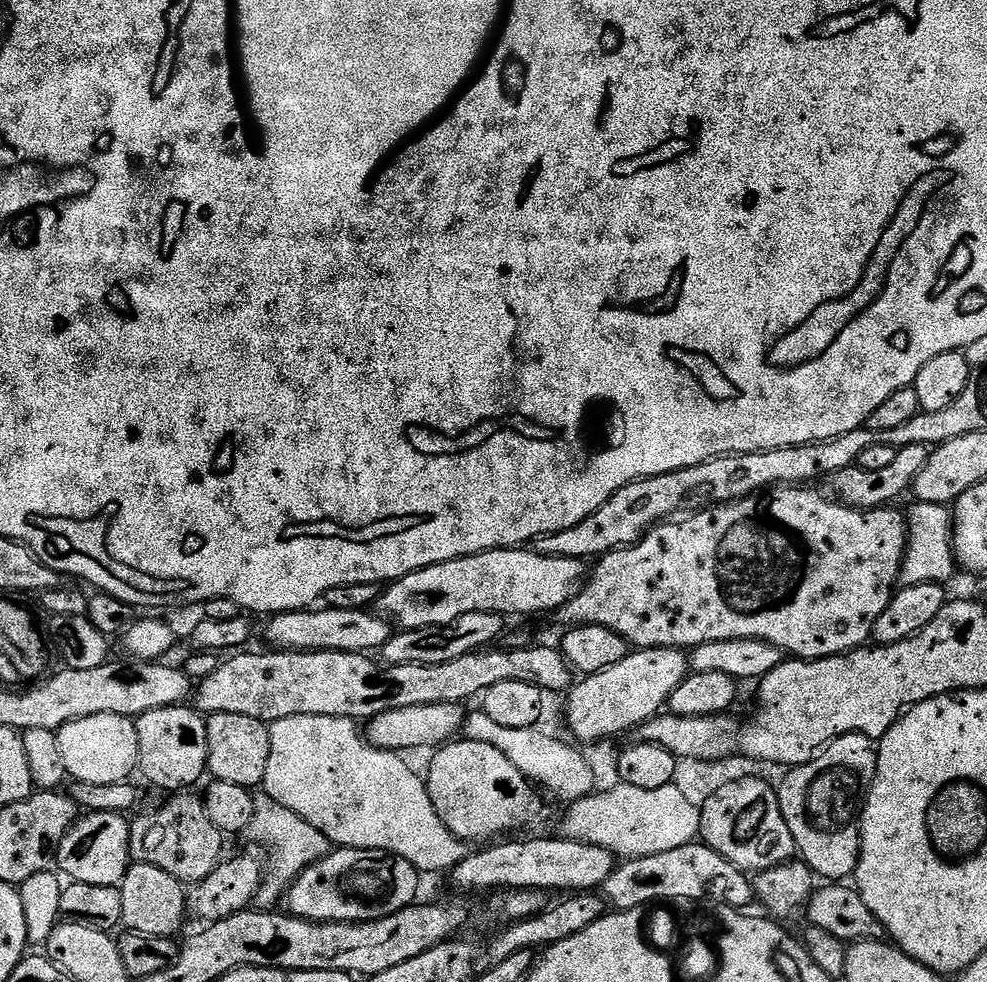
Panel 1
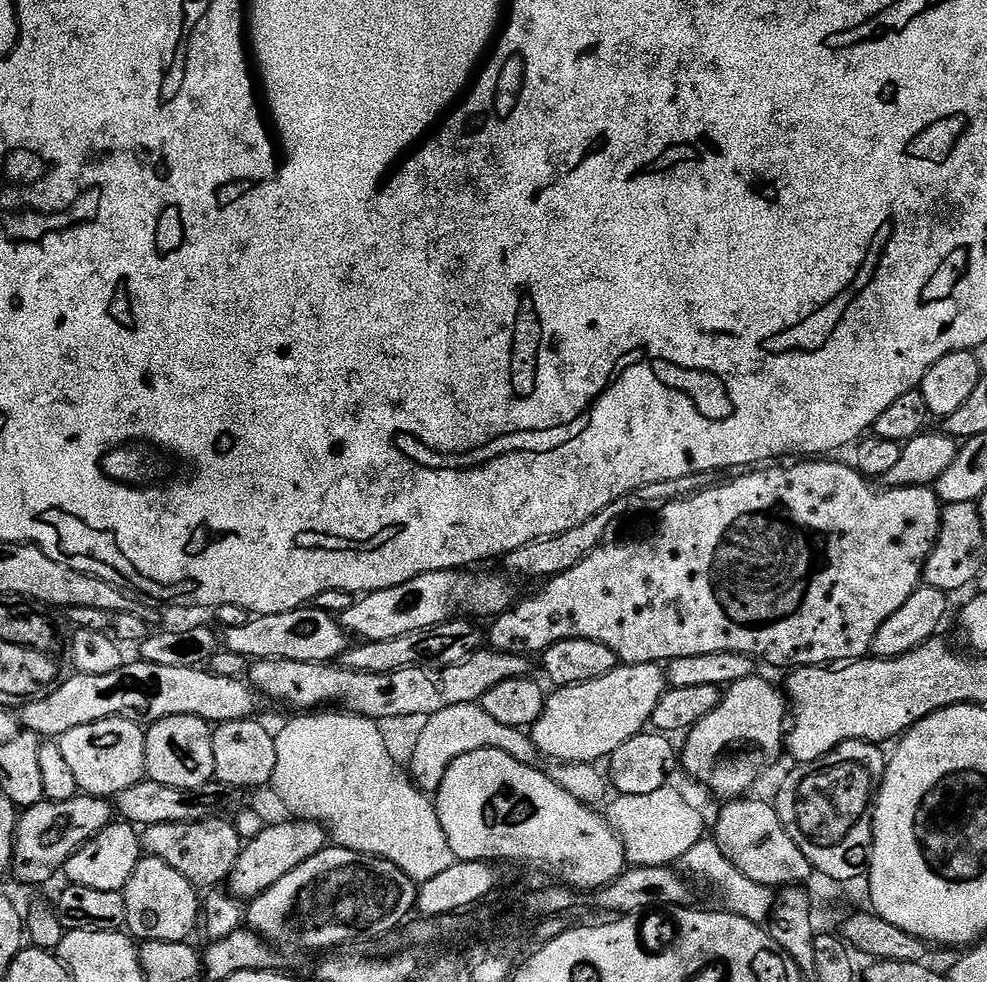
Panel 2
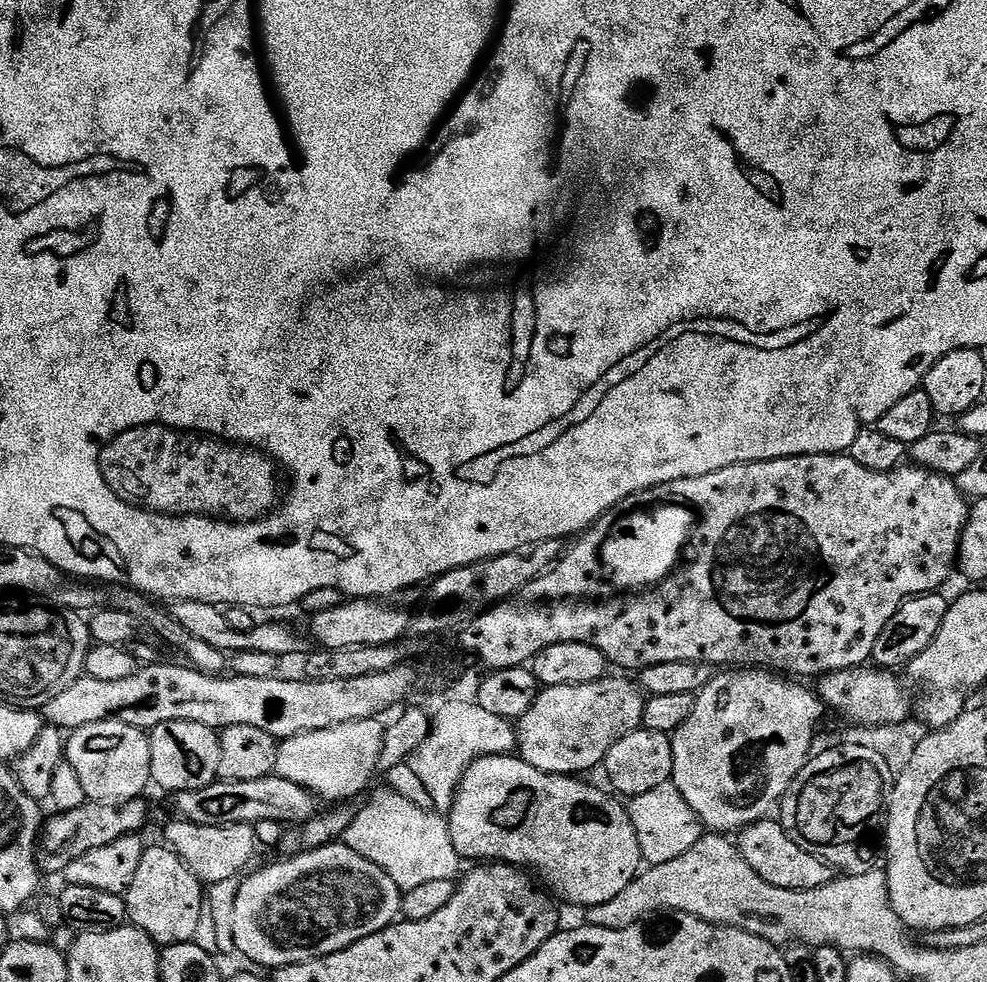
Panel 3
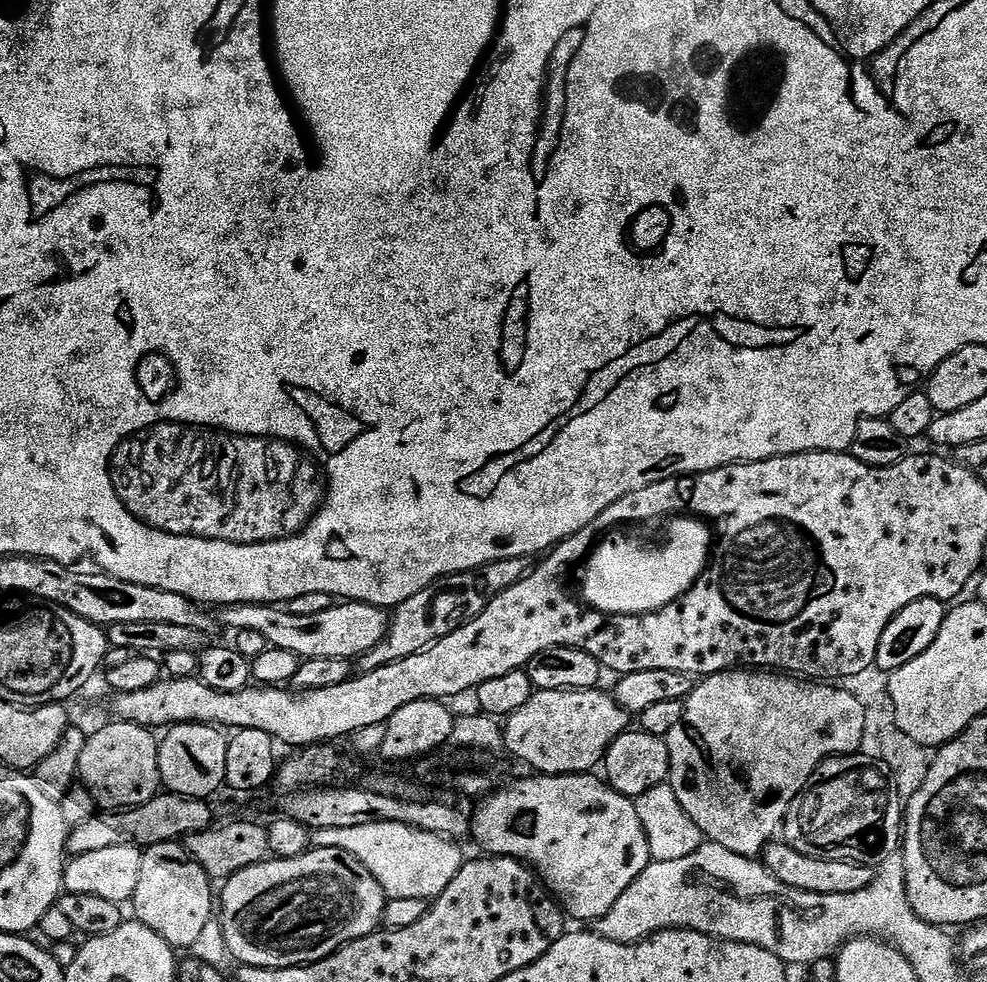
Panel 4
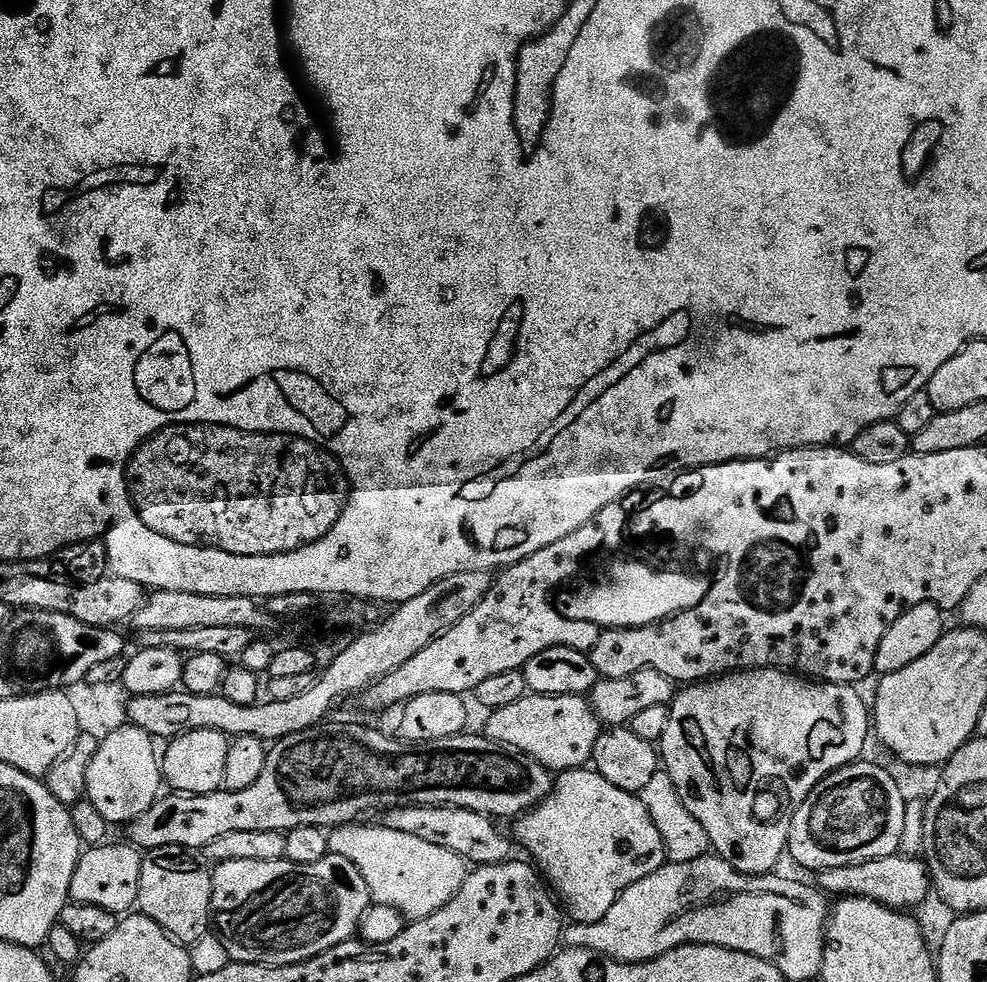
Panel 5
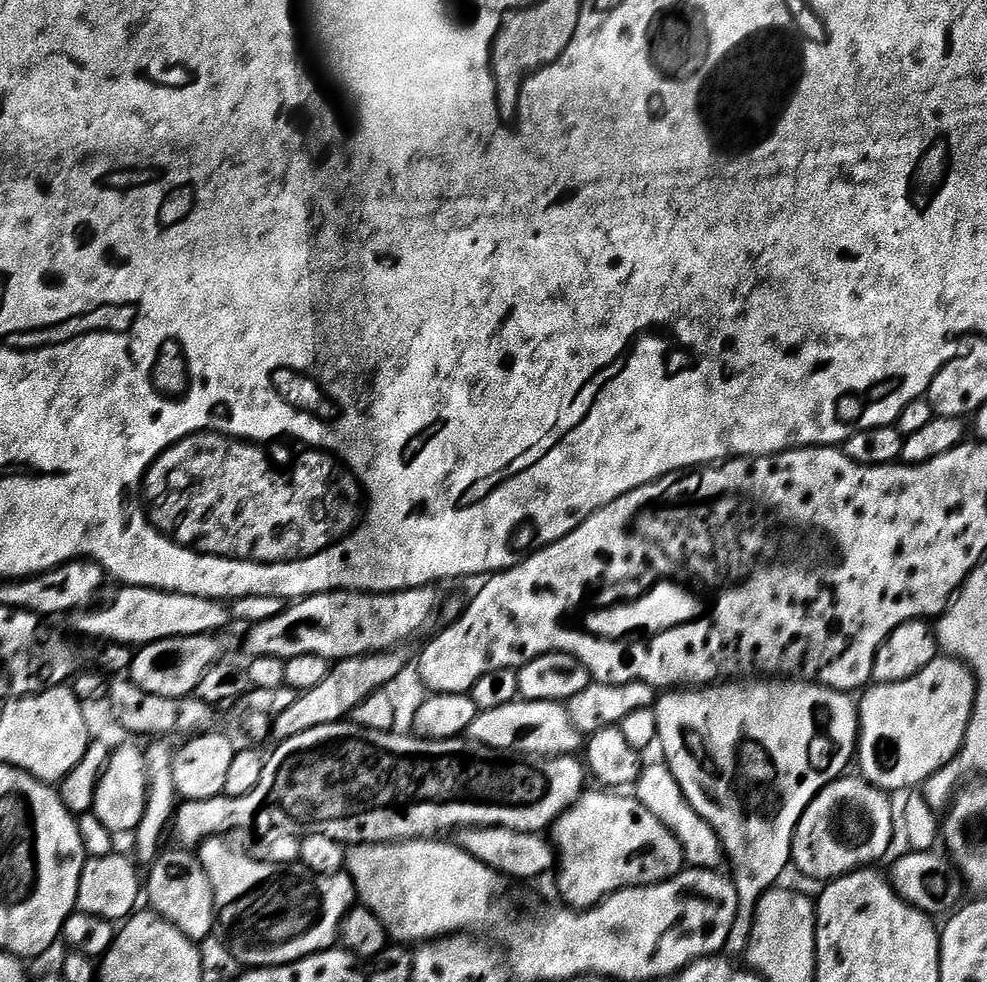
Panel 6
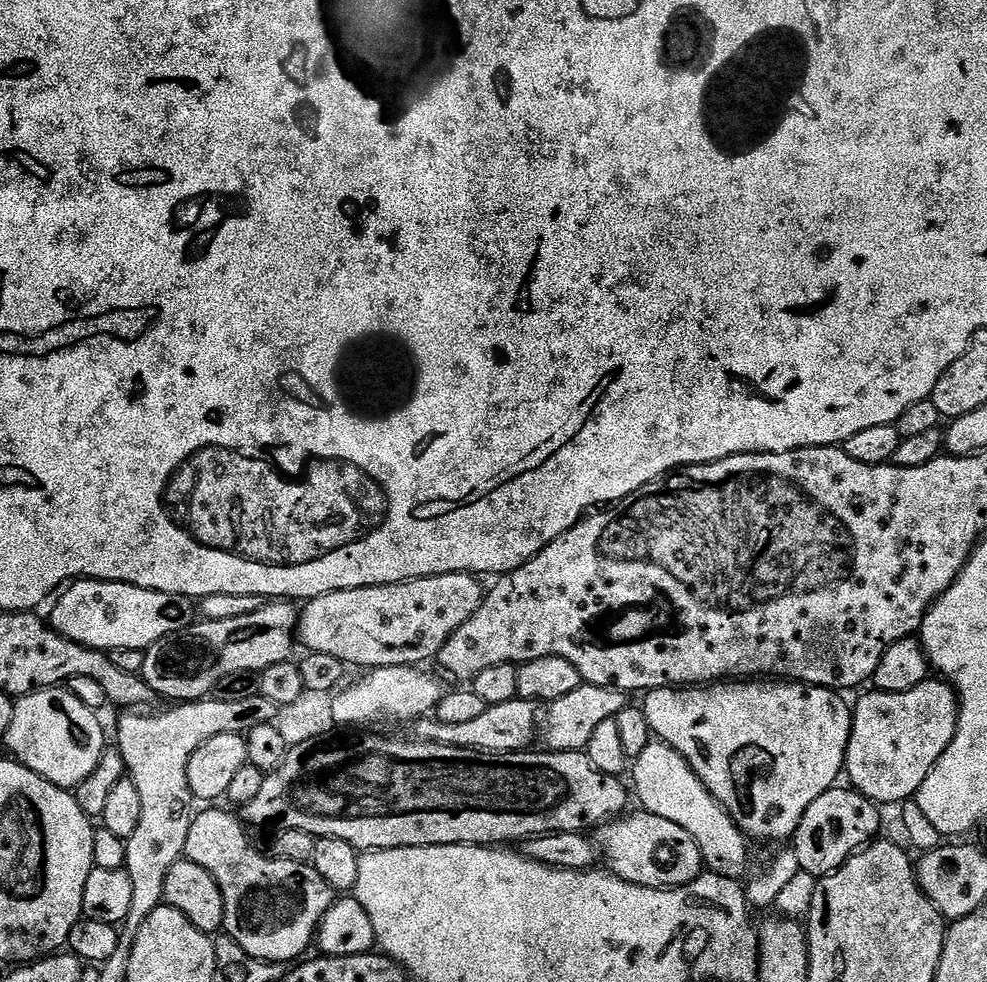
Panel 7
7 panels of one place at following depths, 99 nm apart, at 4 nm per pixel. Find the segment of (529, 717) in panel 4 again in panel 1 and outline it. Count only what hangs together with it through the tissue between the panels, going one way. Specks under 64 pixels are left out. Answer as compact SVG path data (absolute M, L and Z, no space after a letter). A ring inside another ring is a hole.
M642 648L629 651L622 662L610 666L593 676L585 676L567 693L568 728L580 740L600 740L603 736L616 736L619 732L639 729L667 705L678 686L690 675L687 655L678 648Z

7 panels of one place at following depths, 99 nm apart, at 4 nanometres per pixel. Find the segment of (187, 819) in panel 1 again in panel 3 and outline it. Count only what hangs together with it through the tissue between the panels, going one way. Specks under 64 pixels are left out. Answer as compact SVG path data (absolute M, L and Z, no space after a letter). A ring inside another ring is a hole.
M173 819L173 824L164 828L163 843L182 858L201 884L211 886L228 878L240 876L244 867L258 851L256 829L251 824L231 824L230 826L198 826L188 820Z

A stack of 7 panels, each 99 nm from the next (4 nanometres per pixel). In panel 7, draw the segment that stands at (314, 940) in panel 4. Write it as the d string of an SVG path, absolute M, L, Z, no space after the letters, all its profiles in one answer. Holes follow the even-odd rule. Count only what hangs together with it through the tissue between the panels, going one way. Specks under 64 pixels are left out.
M220 806L205 808L205 812L193 815L184 856L218 882L224 903L223 931L254 959L282 965L288 960L299 961L303 952L313 947L320 919L332 905L334 889L311 863L299 864L272 854L263 856L248 841L237 813L236 817L223 812Z

